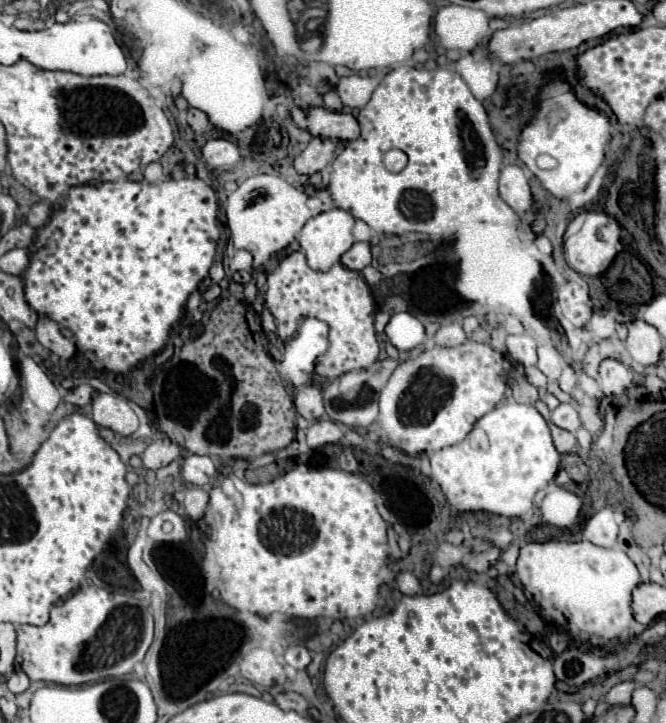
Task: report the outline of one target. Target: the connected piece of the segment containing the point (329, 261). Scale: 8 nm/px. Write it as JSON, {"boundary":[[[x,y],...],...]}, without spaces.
{"boundary":[[[342,208],[326,210],[310,218],[300,232],[300,248],[306,254],[308,266],[326,272],[340,256],[352,248],[354,216]]]}

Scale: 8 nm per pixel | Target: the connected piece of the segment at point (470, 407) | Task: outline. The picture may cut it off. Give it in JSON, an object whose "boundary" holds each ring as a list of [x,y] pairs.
{"boundary":[[[466,340],[452,348],[434,346],[396,366],[380,392],[378,424],[390,442],[410,456],[436,452],[464,440],[476,420],[498,406],[508,390],[508,378],[512,376],[514,360],[490,344]]]}

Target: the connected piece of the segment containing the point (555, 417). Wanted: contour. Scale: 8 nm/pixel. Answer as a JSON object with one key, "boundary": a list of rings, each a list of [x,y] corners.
{"boundary":[[[560,404],[560,406],[552,412],[552,422],[554,422],[556,426],[568,430],[568,432],[576,432],[576,430],[582,426],[576,408],[570,406],[570,404]]]}

